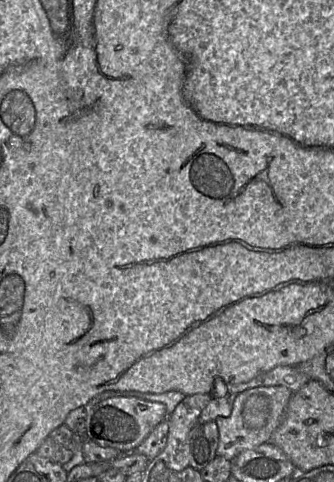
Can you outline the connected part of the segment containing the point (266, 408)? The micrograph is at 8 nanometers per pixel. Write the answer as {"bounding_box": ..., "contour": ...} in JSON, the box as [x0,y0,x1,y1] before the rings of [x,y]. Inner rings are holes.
{"bounding_box":[215,386,293,460],"contour":[[[260,386],[238,394],[234,400],[231,415],[215,419],[219,430],[217,455],[233,460],[242,451],[269,442],[282,422],[292,394],[293,392],[284,386]]]}

